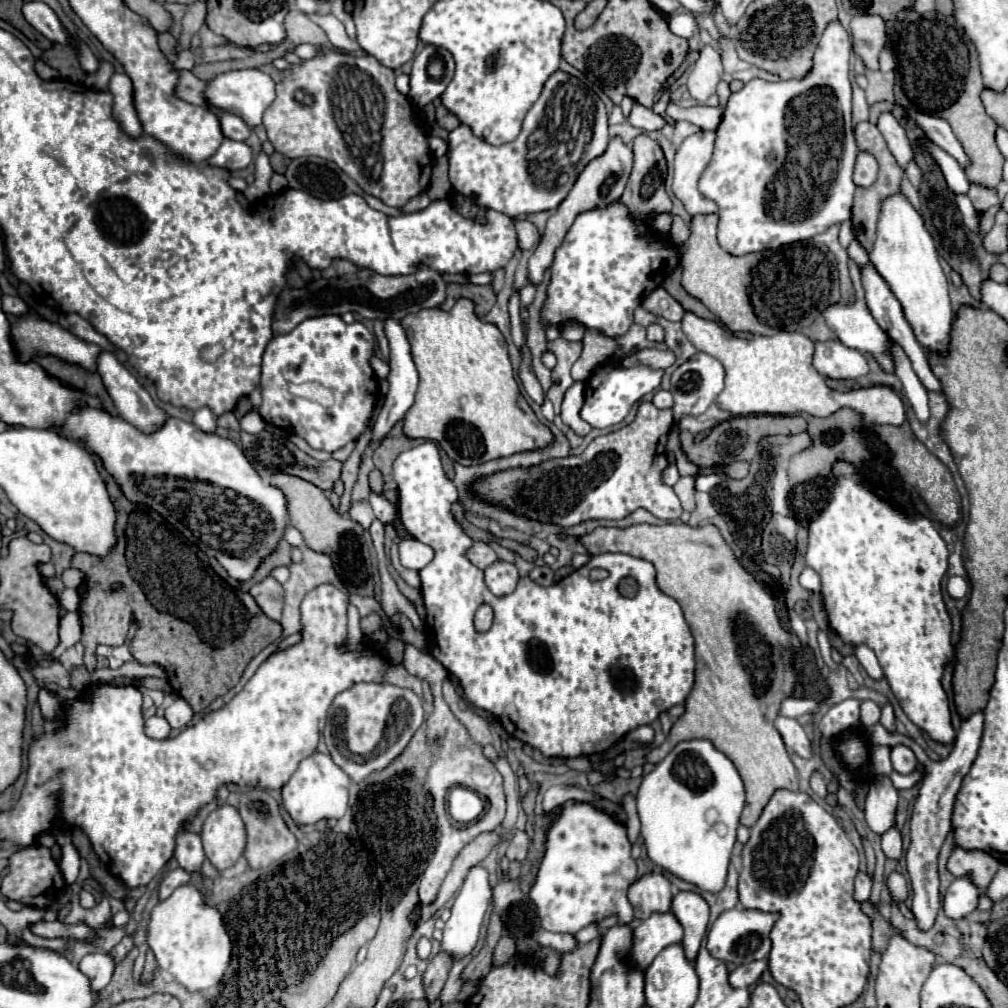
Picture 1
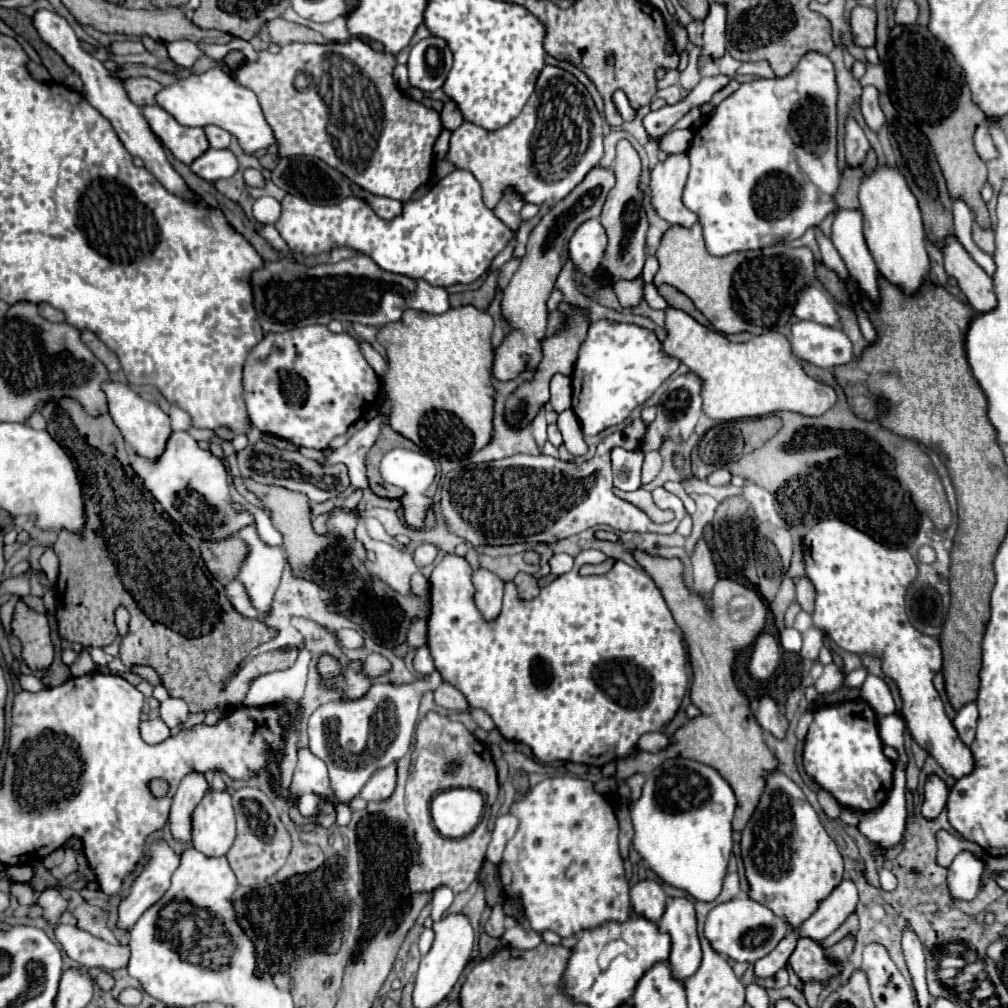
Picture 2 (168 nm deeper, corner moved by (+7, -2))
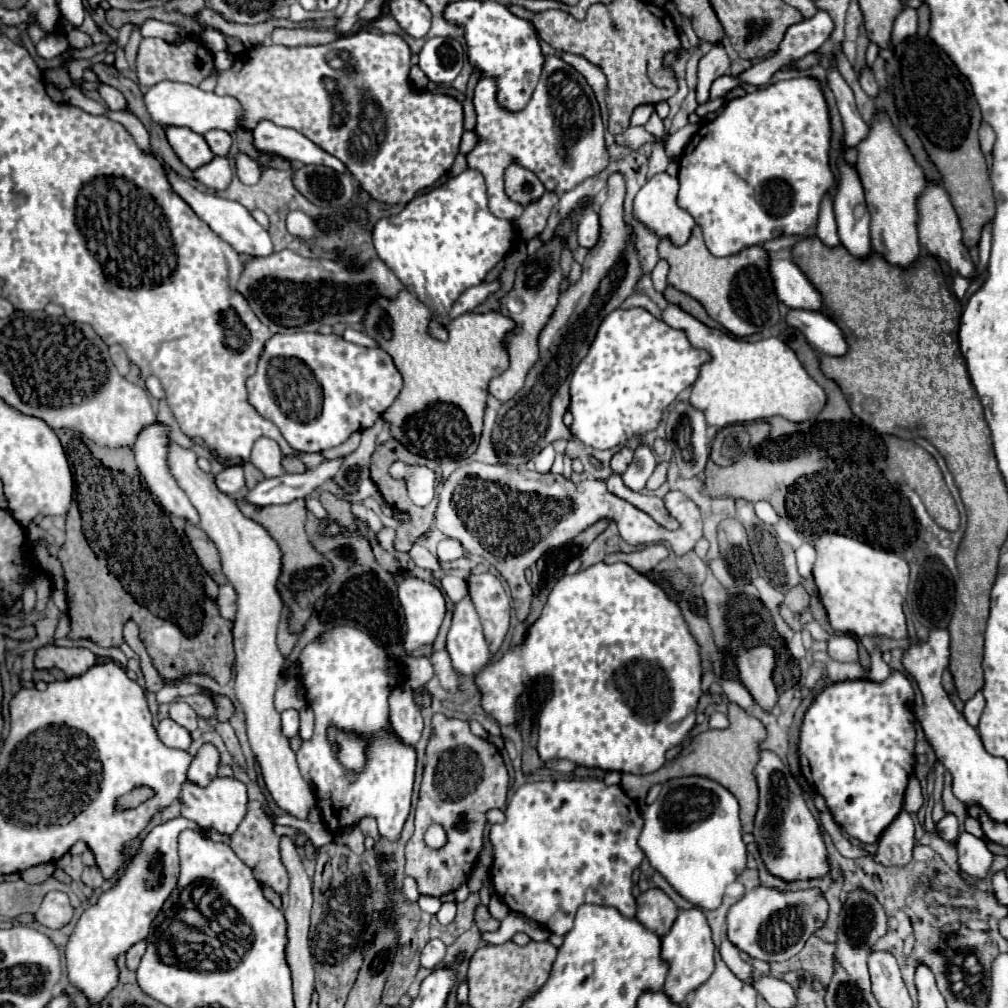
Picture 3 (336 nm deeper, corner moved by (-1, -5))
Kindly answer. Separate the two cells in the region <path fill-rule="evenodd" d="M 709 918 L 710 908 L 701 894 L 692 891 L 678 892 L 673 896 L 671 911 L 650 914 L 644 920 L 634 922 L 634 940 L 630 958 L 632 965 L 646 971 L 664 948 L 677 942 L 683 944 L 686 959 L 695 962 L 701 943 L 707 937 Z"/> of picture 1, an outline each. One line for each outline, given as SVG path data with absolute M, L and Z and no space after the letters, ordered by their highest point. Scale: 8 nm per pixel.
M680 891L672 899L671 912L682 924L683 944L686 959L695 962L701 943L707 937L710 908L701 894Z
M671 911L650 914L642 921L633 924L634 940L632 946L631 963L646 971L653 960L664 950L682 941L682 924L675 919Z

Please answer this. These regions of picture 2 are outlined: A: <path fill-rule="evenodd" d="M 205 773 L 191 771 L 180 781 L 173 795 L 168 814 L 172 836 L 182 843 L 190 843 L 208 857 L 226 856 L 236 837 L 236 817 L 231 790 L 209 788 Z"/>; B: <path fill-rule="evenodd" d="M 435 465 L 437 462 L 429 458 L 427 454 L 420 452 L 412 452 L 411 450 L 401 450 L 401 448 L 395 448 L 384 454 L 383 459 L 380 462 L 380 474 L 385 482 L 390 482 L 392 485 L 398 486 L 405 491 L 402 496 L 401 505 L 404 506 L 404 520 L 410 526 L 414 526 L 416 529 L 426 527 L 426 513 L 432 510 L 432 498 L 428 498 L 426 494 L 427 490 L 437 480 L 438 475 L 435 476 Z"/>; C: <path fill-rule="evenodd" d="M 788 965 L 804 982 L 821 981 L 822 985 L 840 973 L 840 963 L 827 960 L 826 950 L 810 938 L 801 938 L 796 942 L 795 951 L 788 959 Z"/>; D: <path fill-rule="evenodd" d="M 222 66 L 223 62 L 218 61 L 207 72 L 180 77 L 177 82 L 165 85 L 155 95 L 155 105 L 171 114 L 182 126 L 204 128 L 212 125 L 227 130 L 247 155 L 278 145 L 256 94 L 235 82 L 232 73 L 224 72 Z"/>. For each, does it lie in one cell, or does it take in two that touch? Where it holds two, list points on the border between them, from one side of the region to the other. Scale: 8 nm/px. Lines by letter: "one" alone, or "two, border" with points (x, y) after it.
A: two, border (208, 787), (190, 814), (190, 842)
B: one
C: one
D: one

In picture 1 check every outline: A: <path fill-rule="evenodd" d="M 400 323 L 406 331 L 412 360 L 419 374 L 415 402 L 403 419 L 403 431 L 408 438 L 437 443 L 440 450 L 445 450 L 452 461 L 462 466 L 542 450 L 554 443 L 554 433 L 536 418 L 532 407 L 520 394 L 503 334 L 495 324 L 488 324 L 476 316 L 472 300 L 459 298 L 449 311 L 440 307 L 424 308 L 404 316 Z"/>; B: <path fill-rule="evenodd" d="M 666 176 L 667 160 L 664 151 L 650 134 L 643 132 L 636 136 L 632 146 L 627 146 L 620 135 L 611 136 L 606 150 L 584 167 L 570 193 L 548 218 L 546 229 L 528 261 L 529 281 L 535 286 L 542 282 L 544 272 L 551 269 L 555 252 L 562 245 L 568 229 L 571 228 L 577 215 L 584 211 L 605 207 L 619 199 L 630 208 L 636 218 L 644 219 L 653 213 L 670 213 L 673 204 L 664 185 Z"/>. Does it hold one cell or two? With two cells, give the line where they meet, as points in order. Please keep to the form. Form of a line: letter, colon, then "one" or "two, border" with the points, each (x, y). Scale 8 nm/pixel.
A: one
B: two, border (632, 146), (633, 162), (631, 172), (621, 196), (618, 198)

